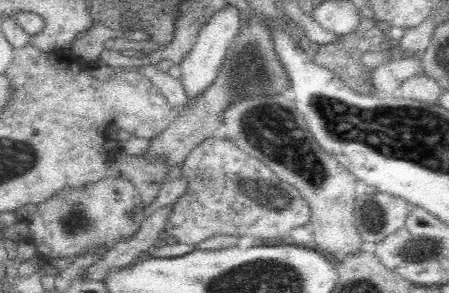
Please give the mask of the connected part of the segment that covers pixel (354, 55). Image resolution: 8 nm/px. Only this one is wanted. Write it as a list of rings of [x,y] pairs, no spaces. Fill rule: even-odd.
[[[366,16],[360,17],[360,23],[358,27],[347,33],[346,35],[338,36],[331,43],[320,45],[320,47],[312,55],[313,62],[320,67],[325,67],[332,71],[332,73],[339,77],[352,91],[361,92],[366,94],[370,91],[370,80],[367,76],[372,73],[373,69],[366,66],[362,66],[361,57],[364,52],[368,51],[386,51],[393,45],[392,41],[389,41],[386,36],[380,31],[380,28],[376,26],[374,21],[366,18]]]

